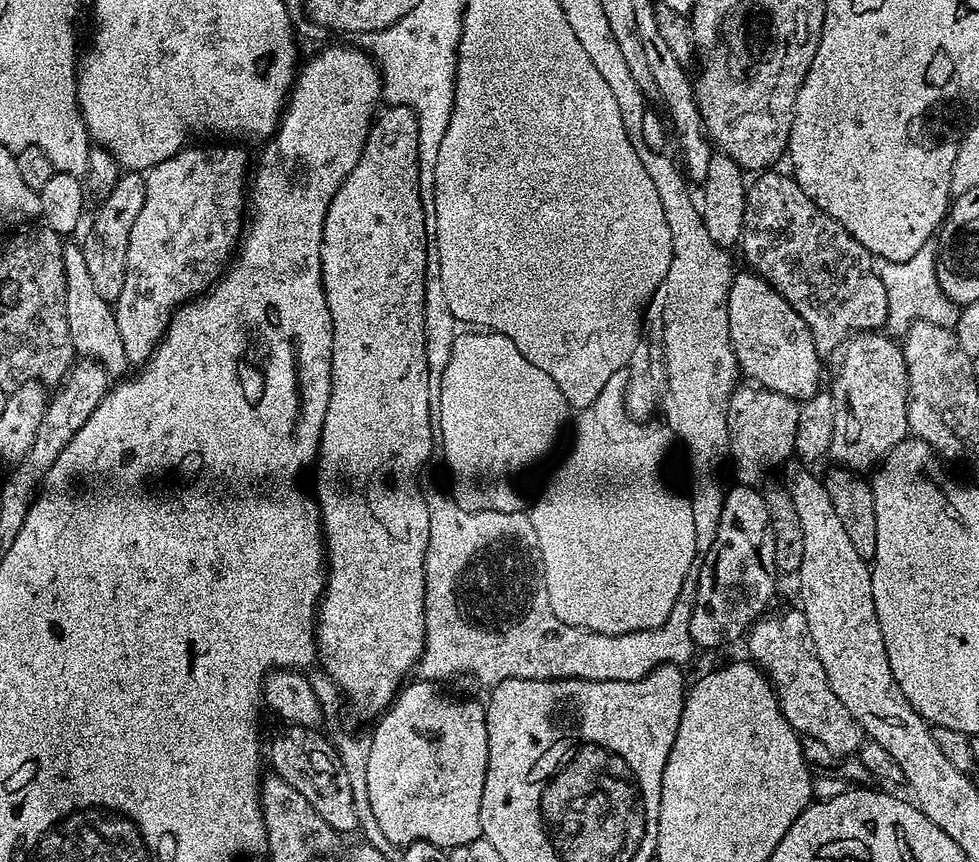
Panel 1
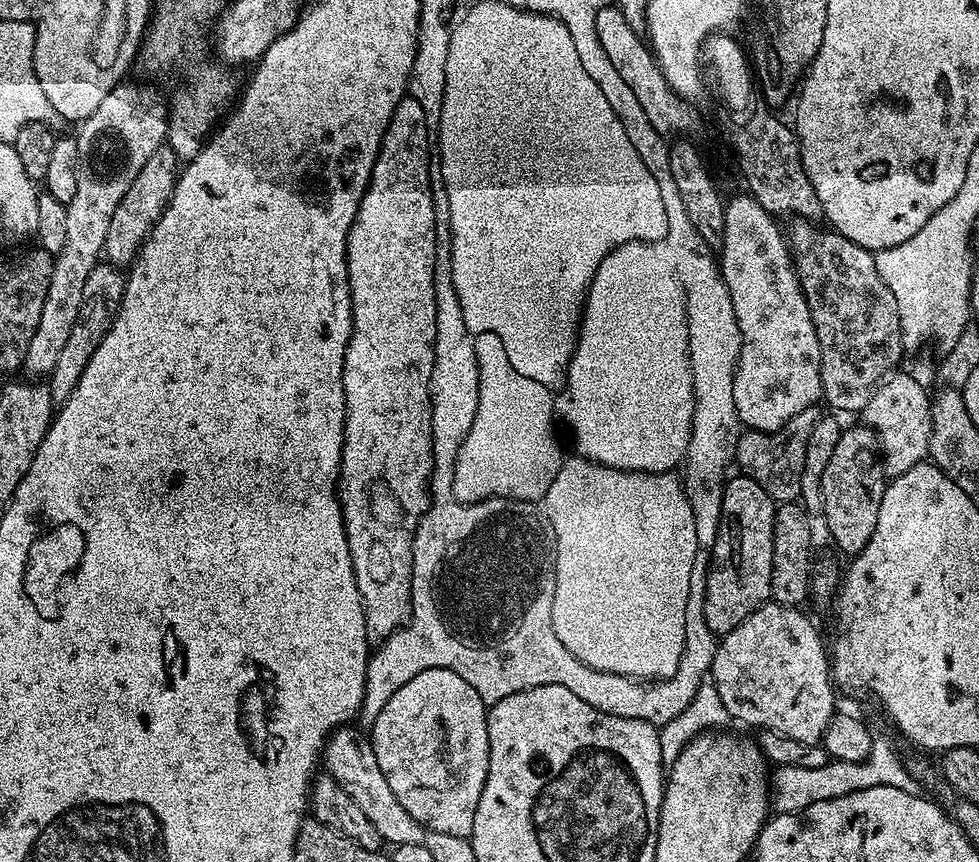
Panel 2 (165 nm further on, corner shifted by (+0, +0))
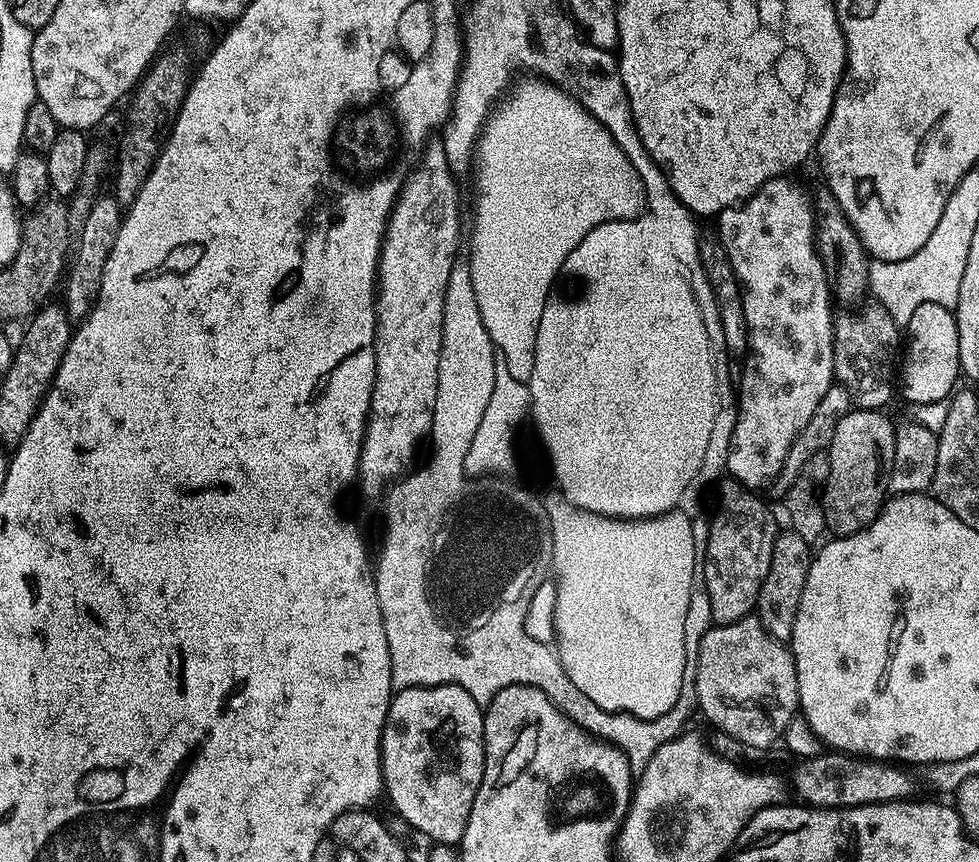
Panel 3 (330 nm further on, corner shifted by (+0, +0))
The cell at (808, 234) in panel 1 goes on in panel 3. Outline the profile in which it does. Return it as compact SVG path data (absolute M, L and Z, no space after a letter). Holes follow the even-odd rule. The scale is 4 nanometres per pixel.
M860 302L856 312L835 313L832 321L832 374L835 383L848 391L856 408L883 409L894 396L902 332L881 304Z

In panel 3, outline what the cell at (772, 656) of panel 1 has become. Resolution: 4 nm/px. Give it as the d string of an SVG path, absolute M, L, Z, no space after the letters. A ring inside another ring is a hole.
M753 614L744 616L738 622L730 622L729 624L717 624L707 632L702 638L700 649L698 650L698 670L696 671L696 703L699 711L704 711L704 716L713 724L713 729L725 732L738 738L738 742L742 742L744 747L749 750L755 748L768 748L772 743L779 741L784 735L786 726L798 714L800 699L798 698L798 678L796 677L796 663L792 657L791 647L787 643L775 640L762 626L760 617Z

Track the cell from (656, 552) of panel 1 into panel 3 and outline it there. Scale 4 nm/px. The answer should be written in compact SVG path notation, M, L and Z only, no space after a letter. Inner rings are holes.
M568 499L559 500L553 505L553 523L556 523L556 560L560 574L559 615L555 628L554 648L560 658L560 665L566 670L570 682L590 698L602 710L610 714L637 716L640 720L653 720L678 702L682 690L682 674L686 670L686 610L690 606L690 594L694 582L694 566L698 557L694 550L693 517L687 511L664 512L645 520L635 520L632 524L613 524L589 516L588 510L578 510Z

